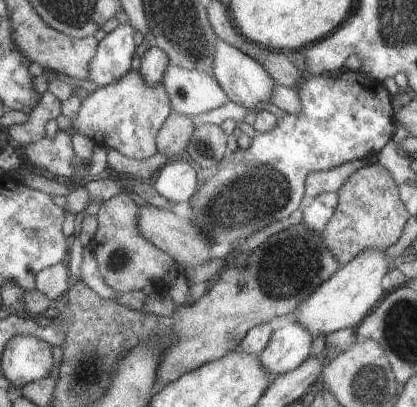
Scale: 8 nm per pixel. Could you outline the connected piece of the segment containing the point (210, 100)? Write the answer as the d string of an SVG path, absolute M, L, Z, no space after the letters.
M167 66L162 86L168 92L172 111L193 117L227 103L226 93L219 82L208 73Z

